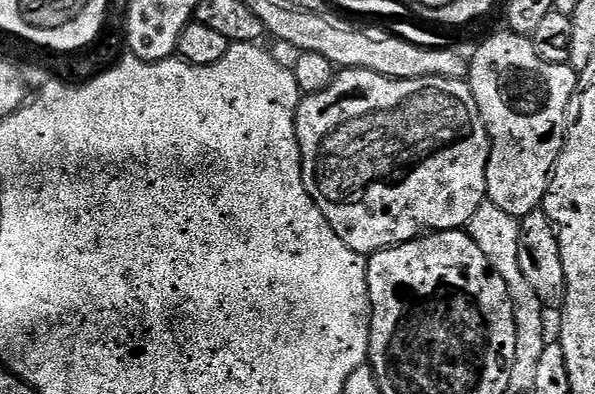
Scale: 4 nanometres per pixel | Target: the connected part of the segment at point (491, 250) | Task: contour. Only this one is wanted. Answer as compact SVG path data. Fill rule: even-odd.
M489 202L480 206L476 214L472 214L468 231L472 242L484 250L484 258L488 258L491 268L508 286L510 301L514 307L514 321L516 322L516 358L514 359L513 375L515 377L533 373L536 362L540 362L544 354L544 346L548 342L546 336L547 309L543 308L540 298L536 298L536 290L524 278L524 270L520 270L520 230L518 229L519 217L504 214L500 206Z

